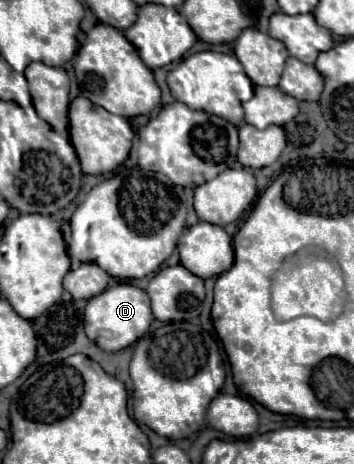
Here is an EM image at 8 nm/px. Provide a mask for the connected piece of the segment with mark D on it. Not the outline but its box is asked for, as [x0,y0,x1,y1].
[84,283,150,351]

